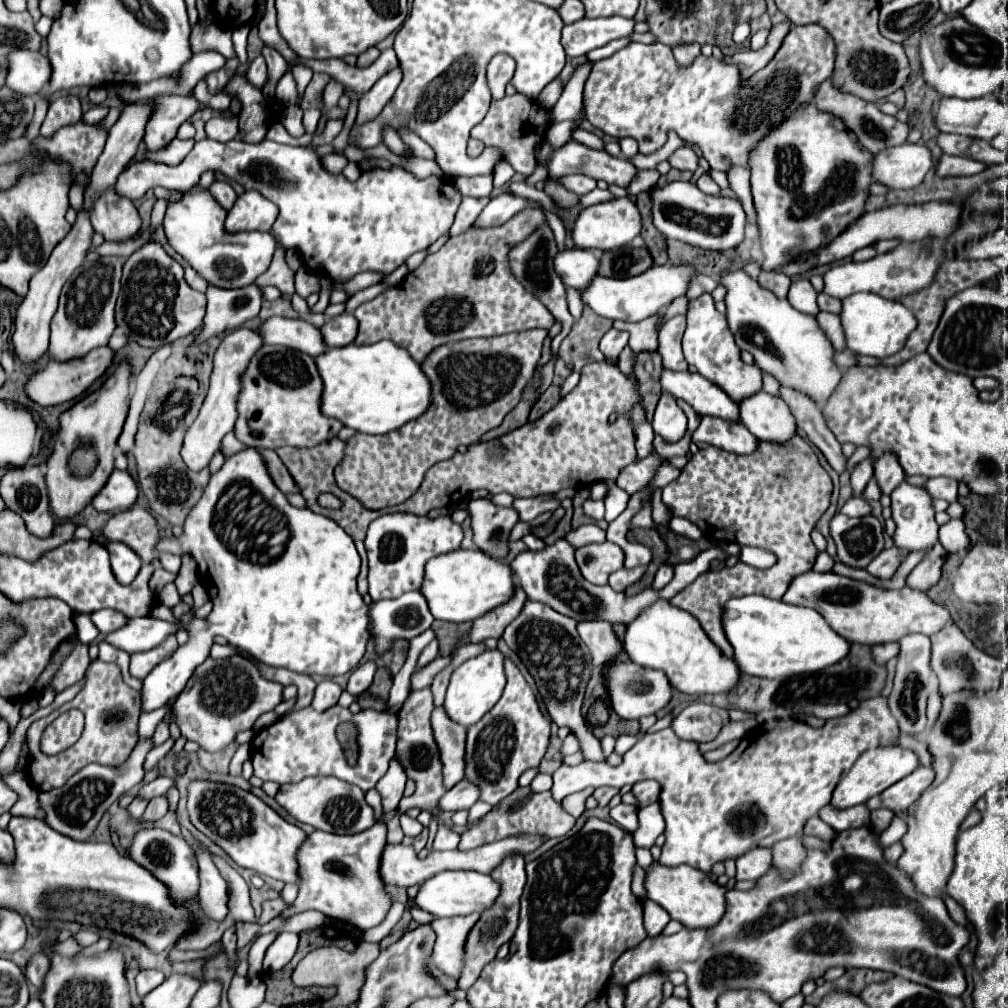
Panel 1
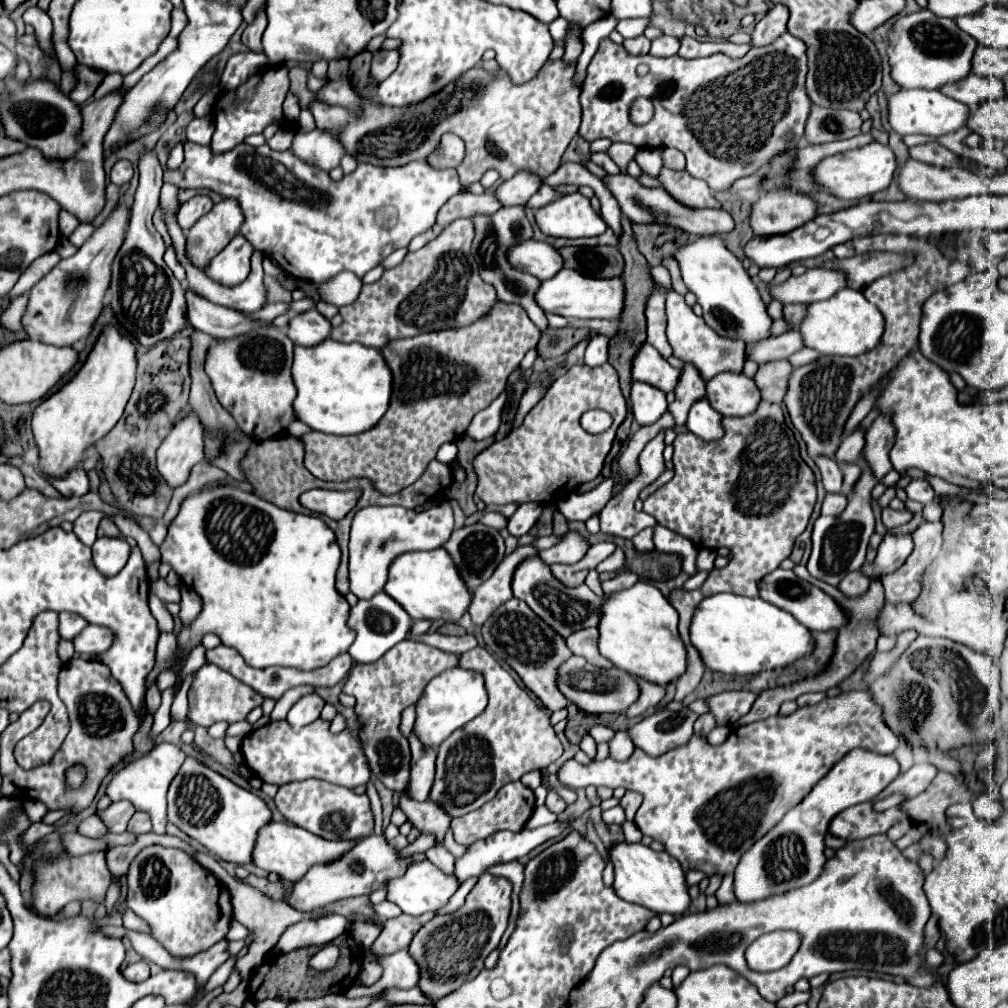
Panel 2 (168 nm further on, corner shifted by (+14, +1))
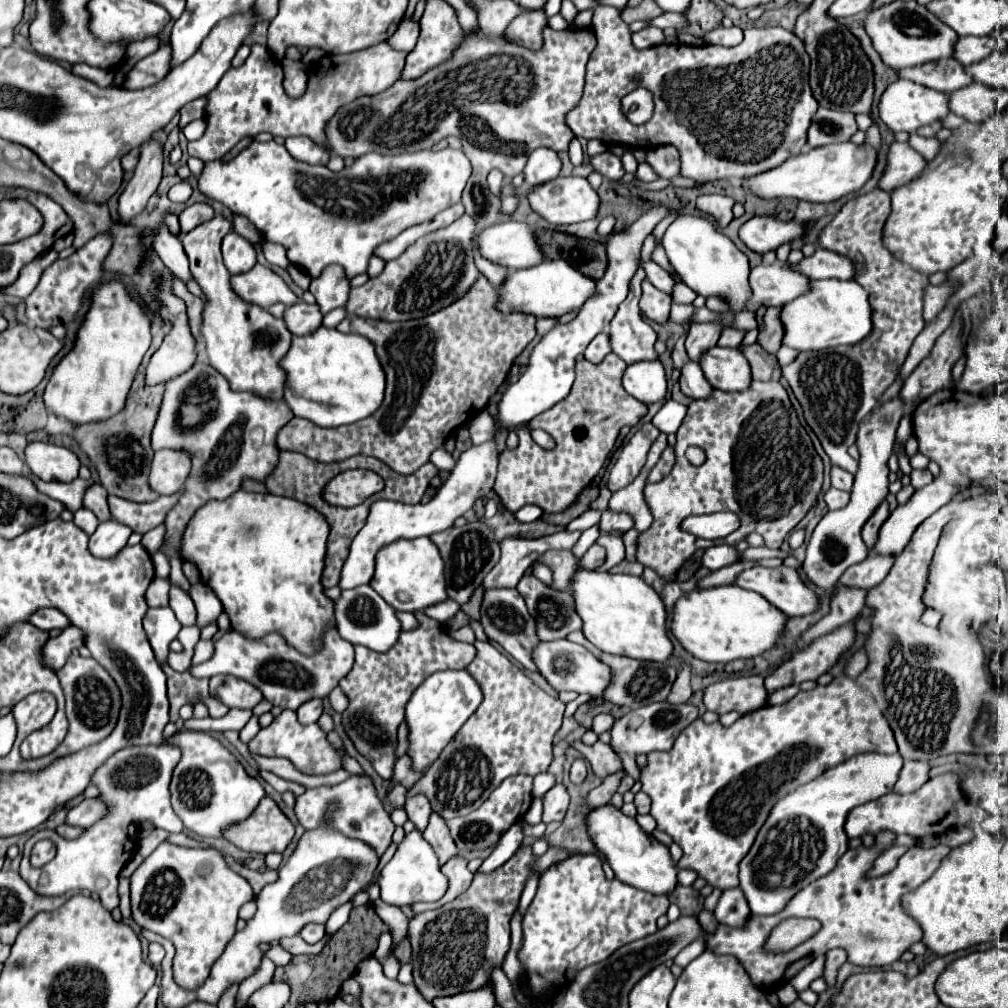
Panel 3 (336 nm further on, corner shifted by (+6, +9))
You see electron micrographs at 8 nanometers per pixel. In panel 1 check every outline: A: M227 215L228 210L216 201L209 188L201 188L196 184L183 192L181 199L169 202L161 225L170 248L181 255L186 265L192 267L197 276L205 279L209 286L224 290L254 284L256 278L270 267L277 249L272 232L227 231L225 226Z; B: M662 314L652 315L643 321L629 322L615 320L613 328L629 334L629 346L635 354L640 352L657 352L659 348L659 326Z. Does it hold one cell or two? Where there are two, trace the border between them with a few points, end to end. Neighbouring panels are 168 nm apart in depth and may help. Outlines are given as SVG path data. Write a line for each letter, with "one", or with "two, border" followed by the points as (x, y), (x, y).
A: one
B: one

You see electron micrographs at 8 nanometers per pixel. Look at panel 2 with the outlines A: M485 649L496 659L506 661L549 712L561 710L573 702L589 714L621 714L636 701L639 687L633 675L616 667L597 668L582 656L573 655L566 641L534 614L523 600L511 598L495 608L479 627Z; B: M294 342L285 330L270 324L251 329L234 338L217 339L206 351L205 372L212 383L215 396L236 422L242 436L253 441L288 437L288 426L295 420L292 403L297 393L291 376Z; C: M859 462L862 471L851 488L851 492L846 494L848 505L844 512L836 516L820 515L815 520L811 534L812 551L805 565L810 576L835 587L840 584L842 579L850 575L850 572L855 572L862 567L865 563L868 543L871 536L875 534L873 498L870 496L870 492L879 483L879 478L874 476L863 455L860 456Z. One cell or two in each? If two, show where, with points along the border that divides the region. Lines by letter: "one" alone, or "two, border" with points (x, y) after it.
A: two, border (572, 655), (570, 654), (557, 667), (554, 676), (557, 689), (569, 702)
B: one
C: one

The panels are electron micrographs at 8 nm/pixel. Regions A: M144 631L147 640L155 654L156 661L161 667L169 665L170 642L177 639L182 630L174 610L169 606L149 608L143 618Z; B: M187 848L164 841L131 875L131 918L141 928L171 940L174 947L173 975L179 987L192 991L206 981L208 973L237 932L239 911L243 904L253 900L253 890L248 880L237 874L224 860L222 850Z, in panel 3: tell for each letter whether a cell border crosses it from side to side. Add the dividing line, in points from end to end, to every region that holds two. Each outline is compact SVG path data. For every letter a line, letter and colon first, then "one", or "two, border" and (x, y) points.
A: one
B: one

